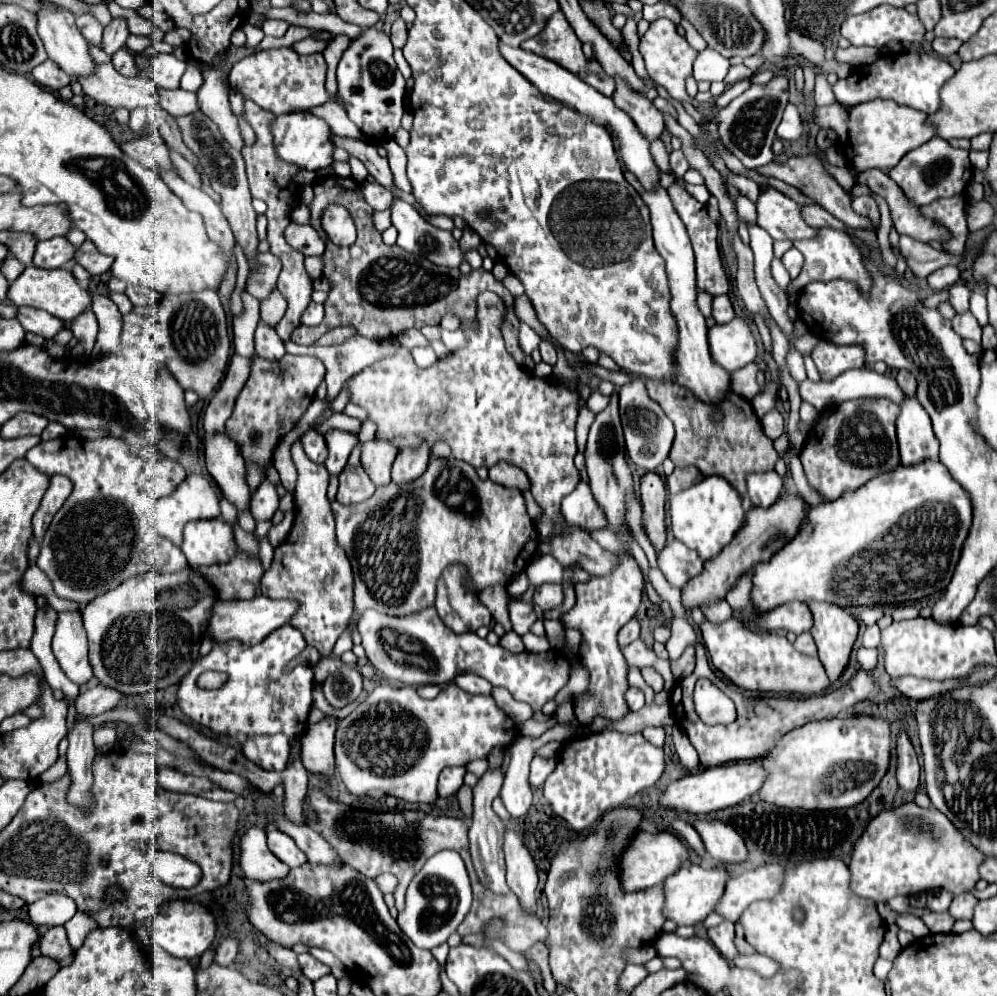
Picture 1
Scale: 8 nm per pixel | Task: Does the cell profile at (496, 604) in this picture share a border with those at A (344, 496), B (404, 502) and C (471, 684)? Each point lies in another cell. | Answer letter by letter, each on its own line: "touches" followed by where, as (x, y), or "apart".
A: apart
B: touches (492, 584)
C: apart

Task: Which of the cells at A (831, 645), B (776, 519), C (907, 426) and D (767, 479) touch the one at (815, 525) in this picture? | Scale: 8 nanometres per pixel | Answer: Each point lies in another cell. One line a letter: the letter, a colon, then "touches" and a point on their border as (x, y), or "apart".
A: touches (829, 602)
B: touches (785, 544)
C: touches (918, 463)
D: apart

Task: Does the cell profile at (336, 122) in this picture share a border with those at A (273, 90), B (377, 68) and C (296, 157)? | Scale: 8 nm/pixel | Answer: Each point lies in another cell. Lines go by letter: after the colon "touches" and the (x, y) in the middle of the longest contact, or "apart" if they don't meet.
A: touches (320, 105)
B: touches (350, 119)
C: touches (321, 118)

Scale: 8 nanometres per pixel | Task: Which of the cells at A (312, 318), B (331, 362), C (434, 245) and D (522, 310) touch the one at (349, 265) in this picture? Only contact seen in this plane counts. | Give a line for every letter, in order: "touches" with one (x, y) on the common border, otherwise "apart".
A: touches (319, 322)
B: touches (375, 340)
C: touches (425, 258)
D: touches (514, 310)

